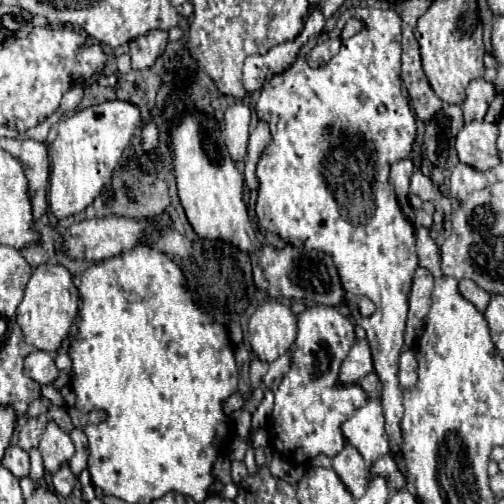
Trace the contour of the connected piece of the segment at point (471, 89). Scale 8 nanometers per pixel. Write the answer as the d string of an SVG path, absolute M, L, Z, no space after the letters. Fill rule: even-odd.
M472 80L470 86L466 88L466 100L462 104L464 110L464 122L472 122L472 120L482 120L486 116L486 110L490 106L490 102L496 98L496 90L494 84L486 82L486 80Z

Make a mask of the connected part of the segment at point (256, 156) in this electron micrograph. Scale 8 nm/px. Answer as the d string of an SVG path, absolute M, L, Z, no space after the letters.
M256 126L250 132L250 142L248 142L248 156L246 156L246 184L250 190L258 188L258 178L256 178L256 164L260 160L262 150L270 142L270 128L268 126Z

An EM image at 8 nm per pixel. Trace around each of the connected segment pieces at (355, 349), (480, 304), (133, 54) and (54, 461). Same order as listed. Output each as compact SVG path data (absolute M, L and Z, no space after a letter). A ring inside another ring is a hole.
M366 340L356 342L356 344L352 346L352 350L348 352L346 360L344 360L342 366L340 366L338 380L340 380L340 384L350 386L350 384L356 384L358 378L362 378L362 376L366 376L366 374L370 374L370 372L374 372L370 346L368 346Z
M460 280L460 282L458 282L458 292L460 292L468 302L472 302L478 312L484 312L486 306L488 306L488 302L490 302L490 294L484 292L482 288L478 288L472 280Z
M152 30L144 36L138 36L136 40L130 40L130 60L132 70L148 68L154 64L154 60L163 52L168 43L168 33L164 30Z
M54 422L46 424L38 450L44 458L44 468L50 474L58 472L60 466L64 466L74 456L74 444L70 436L64 430L60 430Z

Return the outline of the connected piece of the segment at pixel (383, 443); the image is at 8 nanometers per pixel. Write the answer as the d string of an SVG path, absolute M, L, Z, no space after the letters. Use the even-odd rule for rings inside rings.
M368 400L342 424L342 434L366 462L374 462L390 454L388 434L384 432L384 414L380 400Z

